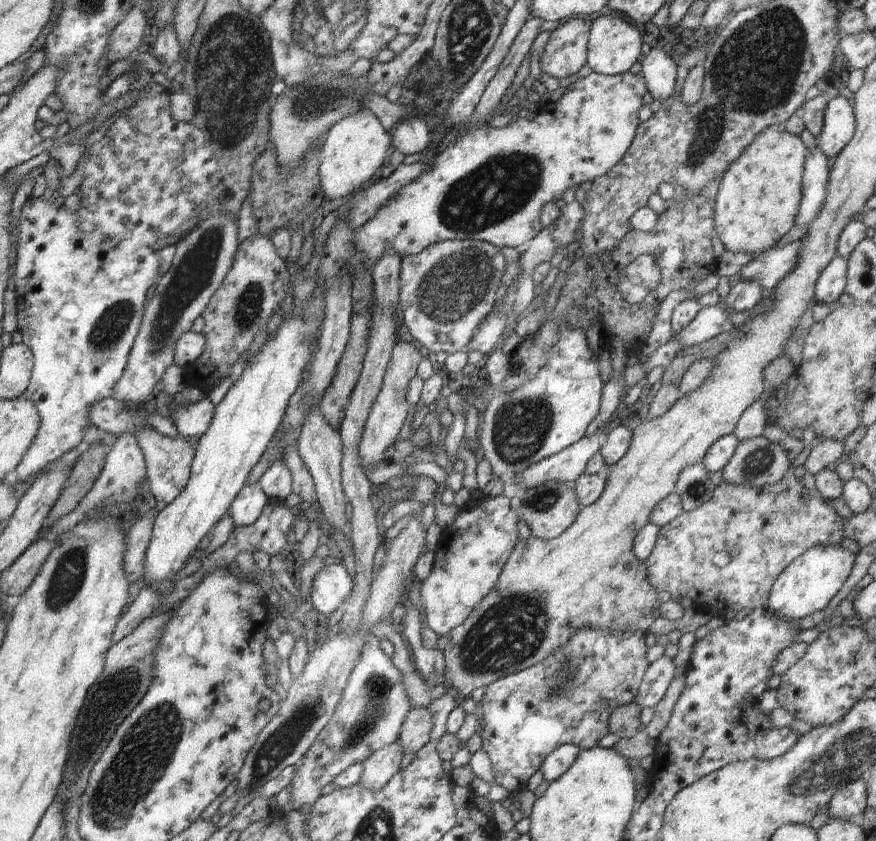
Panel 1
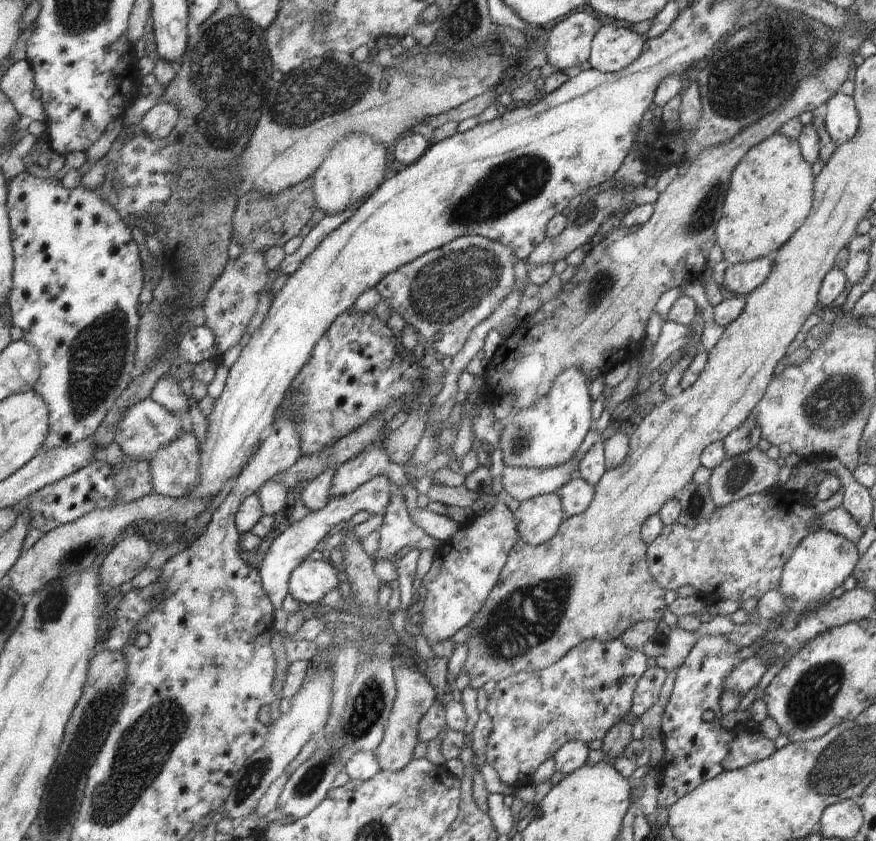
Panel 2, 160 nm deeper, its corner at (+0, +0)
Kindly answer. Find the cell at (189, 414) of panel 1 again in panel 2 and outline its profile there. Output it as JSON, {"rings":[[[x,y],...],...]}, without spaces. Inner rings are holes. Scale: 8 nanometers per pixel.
{"rings":[[[160,377],[153,386],[149,396],[154,402],[160,403],[170,412],[181,416],[185,423],[189,423],[188,408],[190,401],[180,388],[176,379],[170,377]]]}

